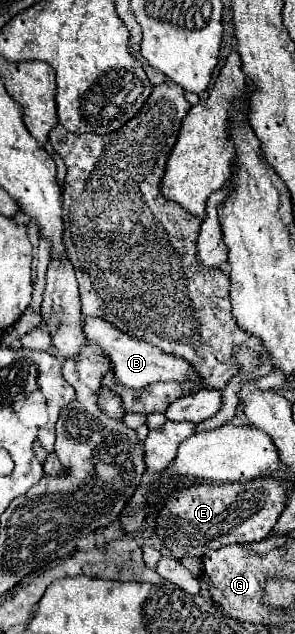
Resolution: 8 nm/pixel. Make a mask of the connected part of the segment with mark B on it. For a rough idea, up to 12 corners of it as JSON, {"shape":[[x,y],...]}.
{"shape":[[85,318],[115,378],[129,388],[203,380],[187,360]]}

